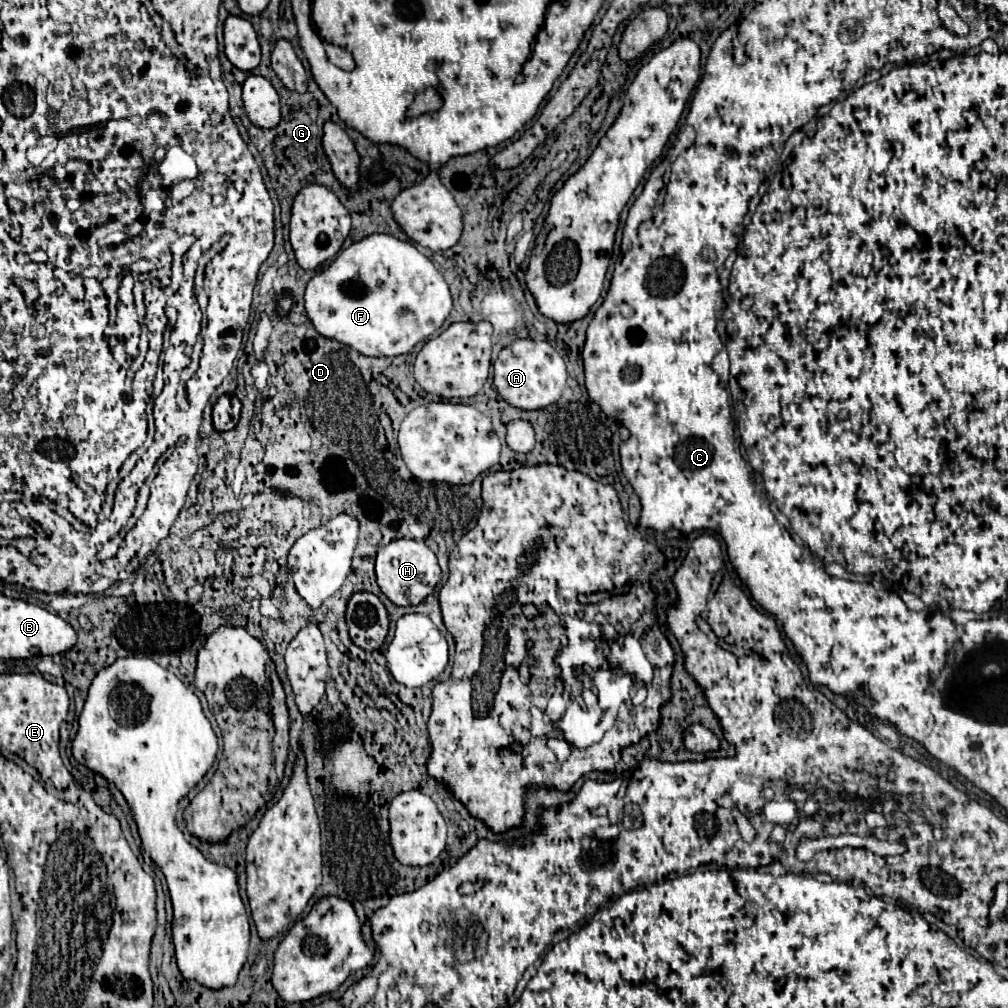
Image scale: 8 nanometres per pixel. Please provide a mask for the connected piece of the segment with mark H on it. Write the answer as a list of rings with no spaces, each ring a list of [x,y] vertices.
[[[396,539],[378,551],[376,579],[378,579],[382,593],[394,605],[418,605],[434,591],[434,587],[440,581],[440,575],[442,575],[442,571],[440,571],[440,565],[438,565],[434,551],[420,541]]]

